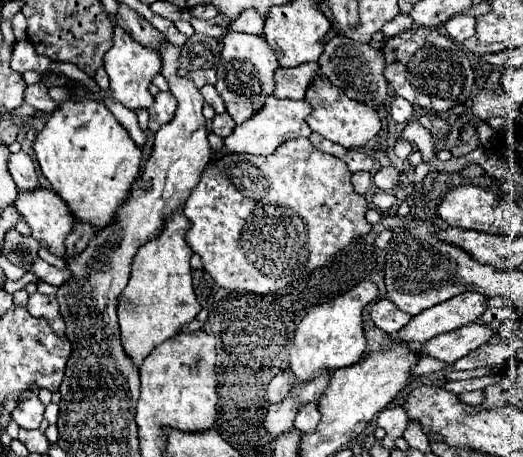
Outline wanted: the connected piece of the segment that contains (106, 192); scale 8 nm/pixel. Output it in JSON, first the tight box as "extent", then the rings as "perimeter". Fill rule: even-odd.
{"extent":[34,100,142,232],"perimeter":[[[66,100],[50,114],[44,130],[36,136],[34,152],[42,174],[52,184],[52,190],[66,202],[76,222],[90,222],[94,232],[100,232],[114,222],[118,208],[124,204],[132,184],[142,172],[142,150],[130,134],[118,124],[114,114],[100,100]]]}

